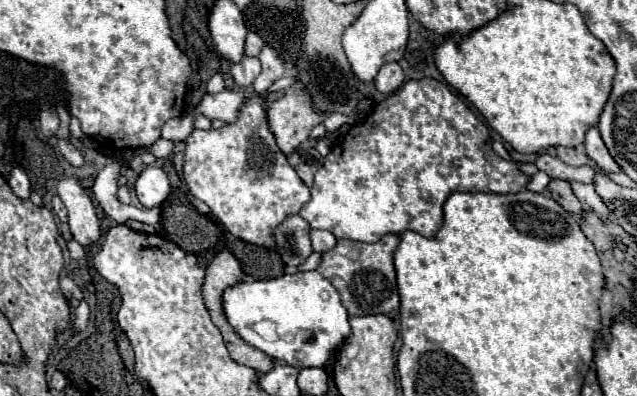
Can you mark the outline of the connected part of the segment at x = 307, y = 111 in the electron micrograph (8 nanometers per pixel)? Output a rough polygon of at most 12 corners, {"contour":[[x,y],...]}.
{"contour":[[307,90],[289,92],[267,112],[285,156],[323,120]]}

